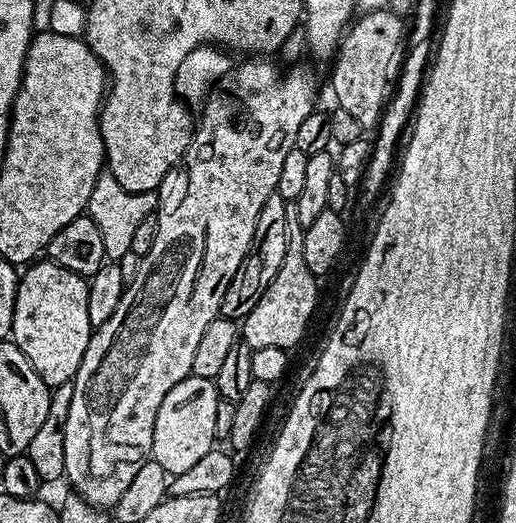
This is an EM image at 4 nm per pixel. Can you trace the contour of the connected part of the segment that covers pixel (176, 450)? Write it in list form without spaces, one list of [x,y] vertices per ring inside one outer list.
[[[193,375],[187,376],[182,382],[178,382],[178,386],[174,386],[174,390],[170,390],[170,394],[166,394],[166,398],[162,398],[162,406],[158,406],[158,418],[154,418],[151,459],[156,460],[158,466],[162,466],[162,470],[168,472],[169,477],[190,470],[190,466],[194,466],[194,462],[206,458],[206,454],[213,451],[214,445],[217,443],[214,422],[218,418],[218,410],[221,406],[222,397],[215,383]]]

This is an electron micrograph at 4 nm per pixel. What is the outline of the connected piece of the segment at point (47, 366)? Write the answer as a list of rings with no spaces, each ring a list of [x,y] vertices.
[[[47,258],[33,262],[23,269],[20,285],[16,291],[14,326],[10,339],[22,350],[22,354],[26,354],[30,366],[34,366],[38,378],[42,378],[42,382],[46,382],[49,389],[55,390],[58,386],[76,378],[76,371],[82,362],[82,354],[86,354],[86,346],[94,331],[94,326],[90,322],[90,314],[86,310],[87,301],[88,280],[85,277],[53,264]]]

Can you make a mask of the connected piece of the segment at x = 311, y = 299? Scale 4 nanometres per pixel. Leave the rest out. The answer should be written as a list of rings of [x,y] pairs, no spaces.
[[[296,230],[289,235],[286,246],[286,258],[282,258],[282,266],[278,266],[278,274],[266,286],[262,298],[258,298],[258,306],[250,310],[242,321],[242,340],[249,344],[249,349],[292,347],[304,336],[312,315],[316,312],[317,276],[306,266],[306,258],[302,258],[303,231]]]

